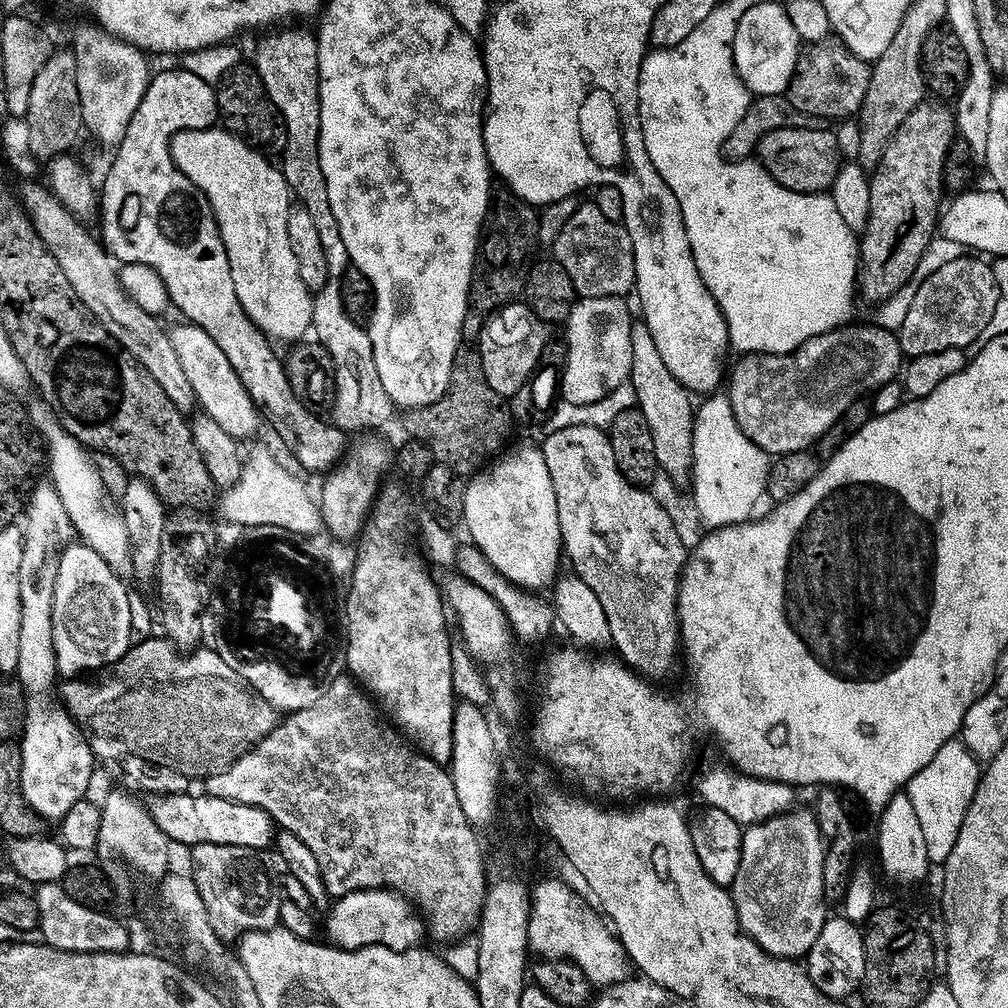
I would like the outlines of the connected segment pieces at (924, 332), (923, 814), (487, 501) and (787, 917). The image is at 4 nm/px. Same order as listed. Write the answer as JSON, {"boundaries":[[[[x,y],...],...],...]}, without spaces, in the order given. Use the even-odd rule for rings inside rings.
{"boundaries":[[[[967,254],[939,267],[918,284],[917,294],[907,301],[908,312],[903,313],[904,321],[898,329],[901,349],[909,357],[947,348],[963,349],[964,344],[984,336],[1000,297],[995,267],[987,262],[987,259]]],[[[953,738],[947,740],[942,750],[938,750],[938,754],[934,754],[934,758],[908,780],[906,795],[910,802],[914,802],[914,812],[922,825],[922,838],[926,838],[926,854],[933,865],[943,865],[950,850],[954,850],[954,842],[958,842],[958,832],[962,830],[962,822],[976,787],[980,785],[981,775],[981,761],[970,755],[959,739]]],[[[537,445],[536,447],[522,446],[510,456],[497,462],[489,463],[484,469],[477,471],[465,485],[462,522],[468,530],[469,538],[467,539],[486,557],[489,563],[492,564],[492,567],[500,572],[509,582],[523,586],[528,590],[540,590],[538,588],[544,588],[546,586],[548,588],[557,579],[558,572],[556,572],[556,567],[559,566],[560,560],[562,564],[562,545],[560,543],[561,526],[558,525],[557,499],[554,498],[554,488],[550,482],[550,474],[546,468],[544,453]]],[[[789,810],[779,816],[772,816],[762,824],[752,824],[743,829],[742,854],[738,874],[730,886],[732,901],[740,919],[740,928],[764,952],[779,956],[781,960],[807,957],[814,946],[826,919],[826,901],[822,886],[822,866],[824,865],[823,838],[820,827],[811,811]]]]}

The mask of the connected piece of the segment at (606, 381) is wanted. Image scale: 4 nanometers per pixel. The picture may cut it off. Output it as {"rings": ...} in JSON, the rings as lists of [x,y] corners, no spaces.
{"rings":[[[586,296],[577,299],[566,321],[566,329],[568,328],[568,353],[564,356],[564,373],[559,373],[558,376],[558,396],[561,401],[565,400],[568,404],[596,404],[603,396],[604,399],[611,397],[612,391],[619,384],[625,383],[629,379],[632,371],[632,326],[634,317],[632,317],[631,310],[628,309],[628,302],[623,296]]]}

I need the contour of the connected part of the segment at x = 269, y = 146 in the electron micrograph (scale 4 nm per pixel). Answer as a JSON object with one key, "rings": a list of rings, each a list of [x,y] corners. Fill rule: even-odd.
{"rings":[[[241,62],[232,68],[215,85],[216,110],[223,127],[237,136],[244,137],[253,148],[260,149],[265,154],[283,153],[286,146],[286,126],[278,106],[270,102],[266,94],[266,86],[262,86],[262,78],[255,67],[246,66]]]}

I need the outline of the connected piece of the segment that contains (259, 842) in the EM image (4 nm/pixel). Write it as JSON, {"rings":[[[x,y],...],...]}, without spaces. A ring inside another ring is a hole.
{"rings":[[[191,791],[175,792],[165,796],[153,795],[149,799],[151,801],[147,801],[148,812],[173,845],[191,846],[202,842],[214,842],[222,846],[246,846],[264,850],[271,840],[273,843],[274,821],[255,804],[243,804],[237,800],[227,800],[207,794],[192,795]]]}

